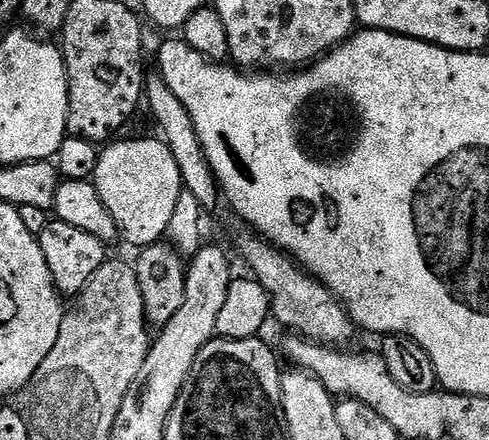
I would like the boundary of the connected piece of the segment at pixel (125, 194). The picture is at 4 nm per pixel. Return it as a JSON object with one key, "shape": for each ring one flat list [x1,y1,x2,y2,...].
{"shape":[[160,137,120,139,110,142,98,154,91,182,99,197,103,197,103,205,107,205,111,217,115,217,118,236,134,249,149,247,162,242,169,234,175,204,183,189,179,165,175,165,171,149]]}

